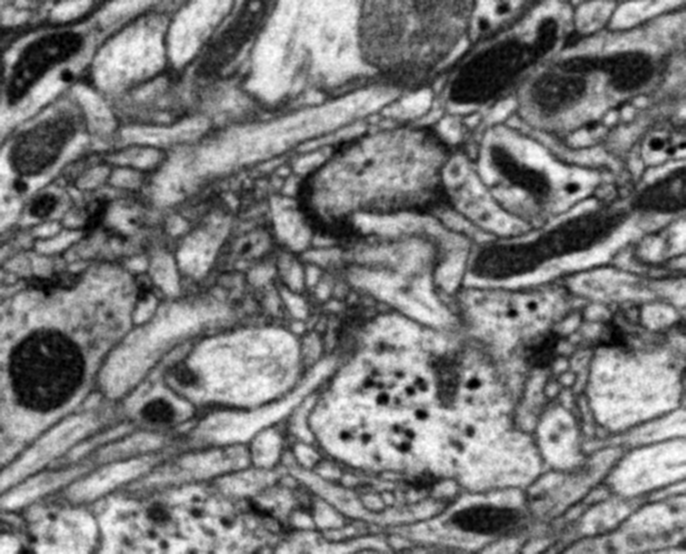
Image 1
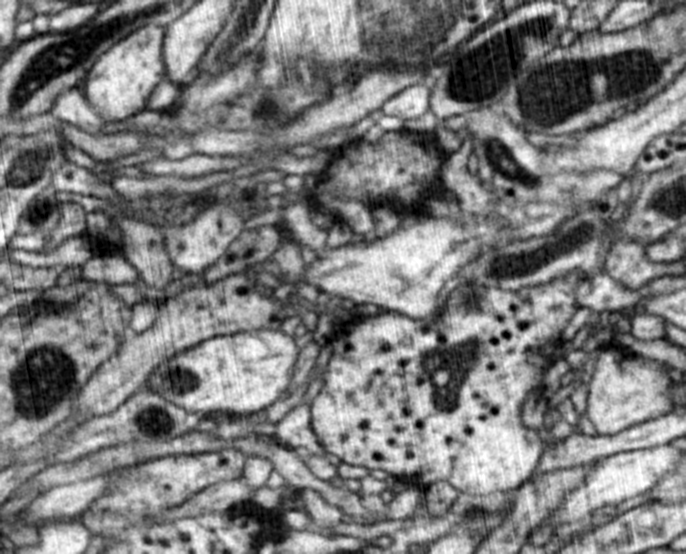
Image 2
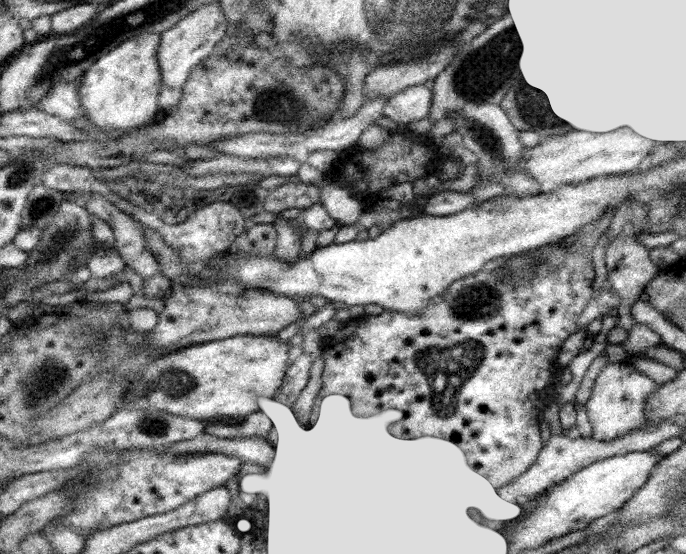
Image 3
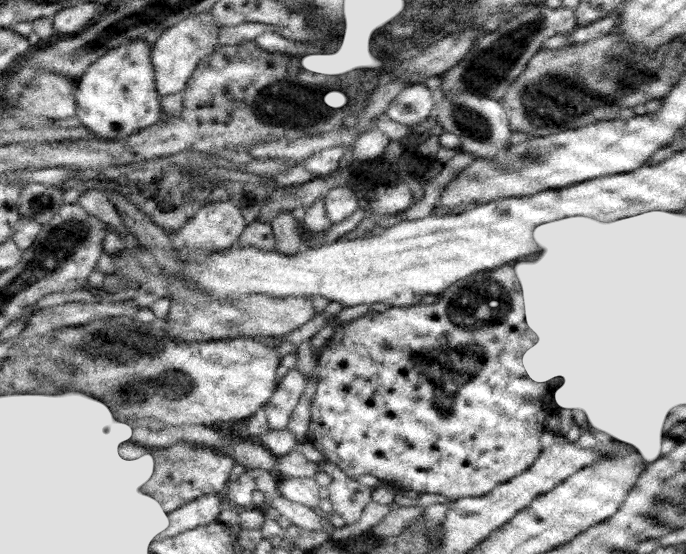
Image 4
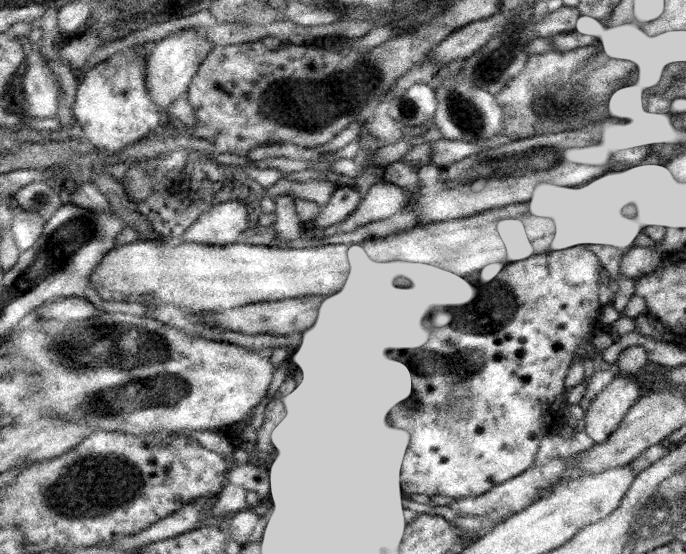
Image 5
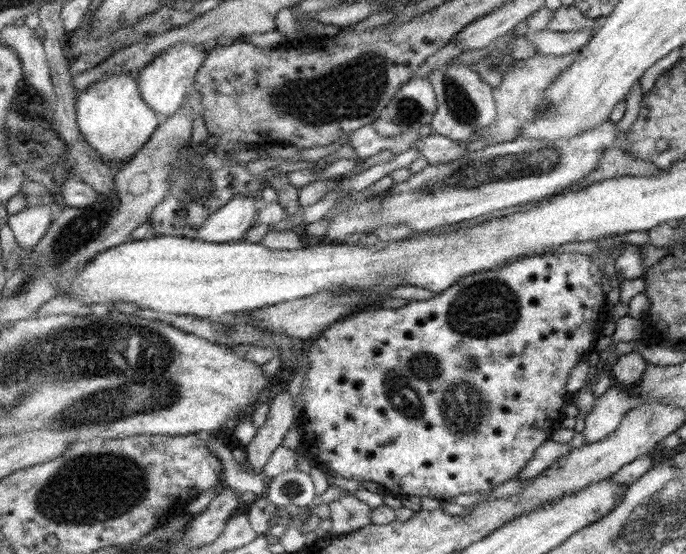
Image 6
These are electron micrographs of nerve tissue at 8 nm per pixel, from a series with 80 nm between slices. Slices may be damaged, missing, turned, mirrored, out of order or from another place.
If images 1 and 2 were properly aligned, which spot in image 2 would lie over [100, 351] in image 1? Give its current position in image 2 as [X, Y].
[98, 359]

